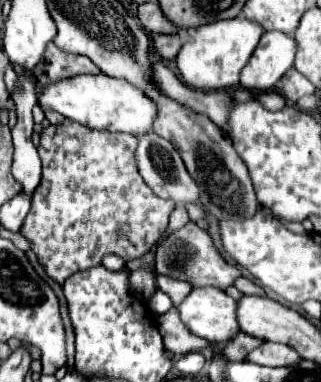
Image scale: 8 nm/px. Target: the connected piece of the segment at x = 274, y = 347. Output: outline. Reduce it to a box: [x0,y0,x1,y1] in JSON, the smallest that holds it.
[246,342,300,366]

